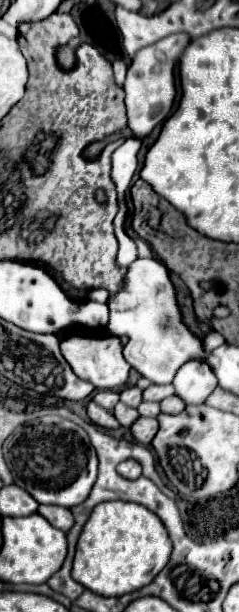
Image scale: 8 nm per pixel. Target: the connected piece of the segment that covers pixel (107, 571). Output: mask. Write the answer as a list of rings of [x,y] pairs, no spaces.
[[[134,502],[98,504],[78,540],[72,578],[100,596],[124,596],[144,588],[162,572],[172,556],[172,540],[162,520],[148,508]]]

